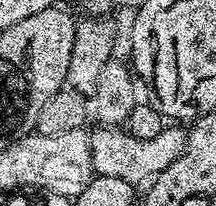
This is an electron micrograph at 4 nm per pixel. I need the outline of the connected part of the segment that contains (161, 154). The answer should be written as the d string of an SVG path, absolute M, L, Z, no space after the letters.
M98 125L95 130L90 129L89 151L91 152L91 164L93 165L94 175L115 176L132 184L148 183L157 177L171 160L175 160L183 152L185 147L186 131L180 130L180 125L166 125L159 132L157 138L151 140L139 140L128 129L116 126Z

